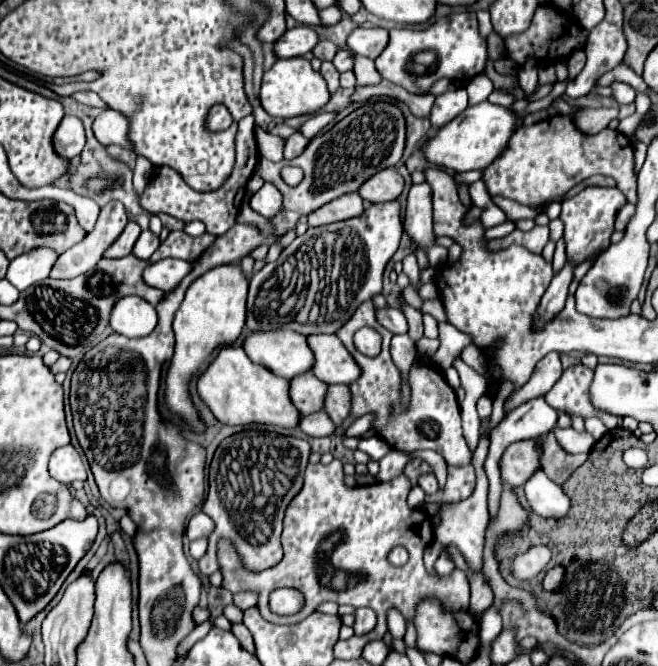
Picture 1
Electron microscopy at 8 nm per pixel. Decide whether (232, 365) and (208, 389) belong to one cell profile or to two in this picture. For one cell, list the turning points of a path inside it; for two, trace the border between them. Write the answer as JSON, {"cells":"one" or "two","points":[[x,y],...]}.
{"cells":"one","points":[[225,383]]}

